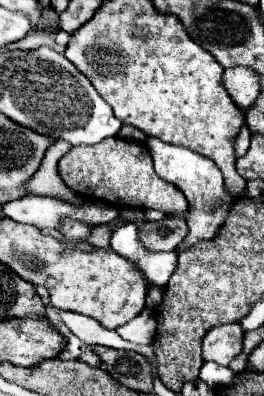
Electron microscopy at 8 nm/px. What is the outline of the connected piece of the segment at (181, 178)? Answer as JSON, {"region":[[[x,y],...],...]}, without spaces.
{"region":[[[147,138],[145,144],[147,144],[147,150],[153,158],[155,172],[163,180],[175,184],[185,194],[185,198],[189,202],[189,210],[185,216],[185,220],[189,224],[189,234],[185,236],[183,246],[179,246],[179,248],[189,248],[189,246],[197,244],[199,240],[213,238],[229,214],[229,212],[217,212],[217,208],[225,200],[225,186],[223,186],[221,170],[215,166],[215,162],[211,158],[197,154],[185,146],[173,146],[173,144],[167,144],[159,138]]]}

